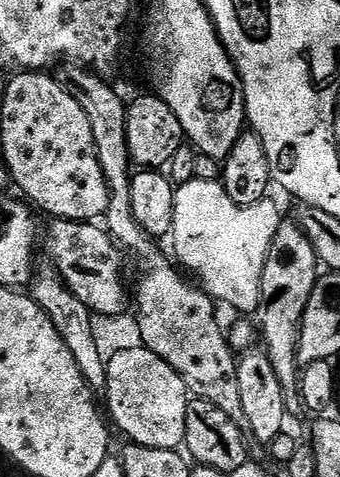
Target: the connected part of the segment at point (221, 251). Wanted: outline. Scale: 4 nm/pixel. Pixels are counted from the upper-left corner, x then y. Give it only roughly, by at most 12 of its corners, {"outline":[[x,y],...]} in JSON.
{"outline":[[220,181],[175,190],[176,262],[210,299],[256,312],[283,215]]}

